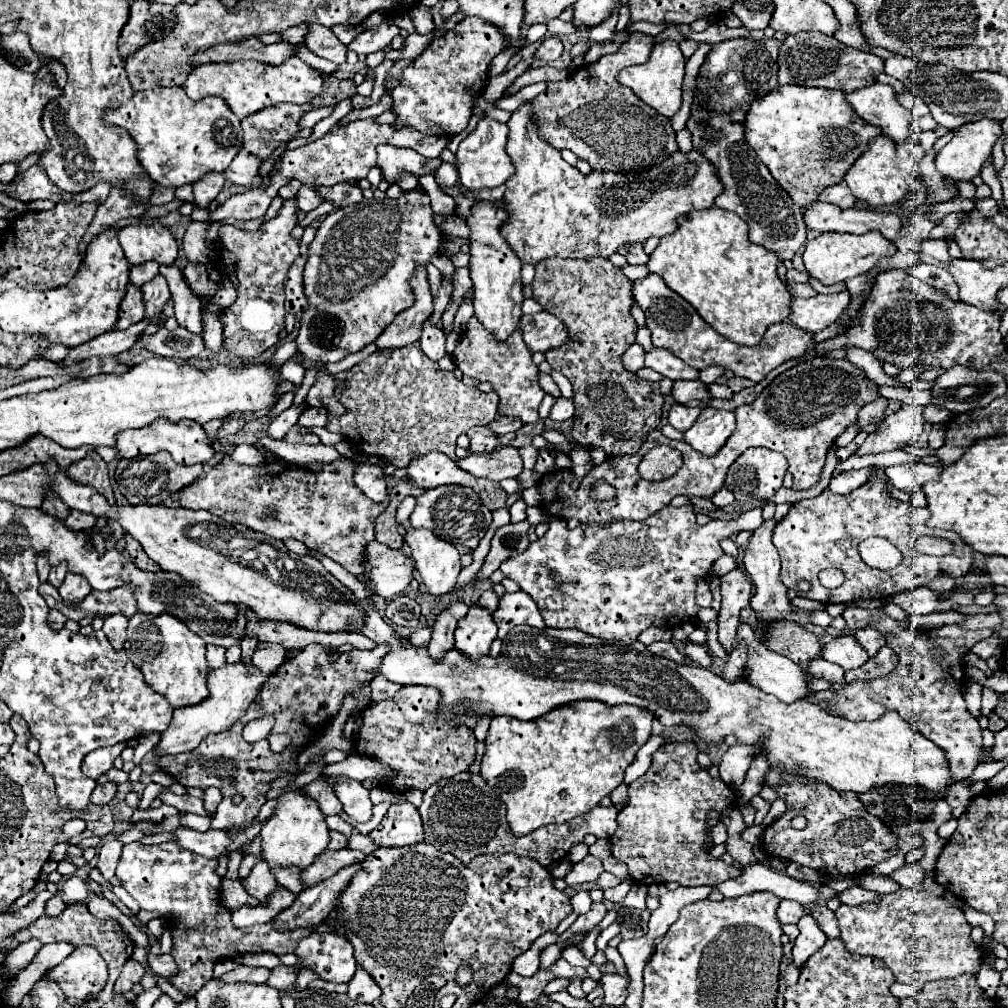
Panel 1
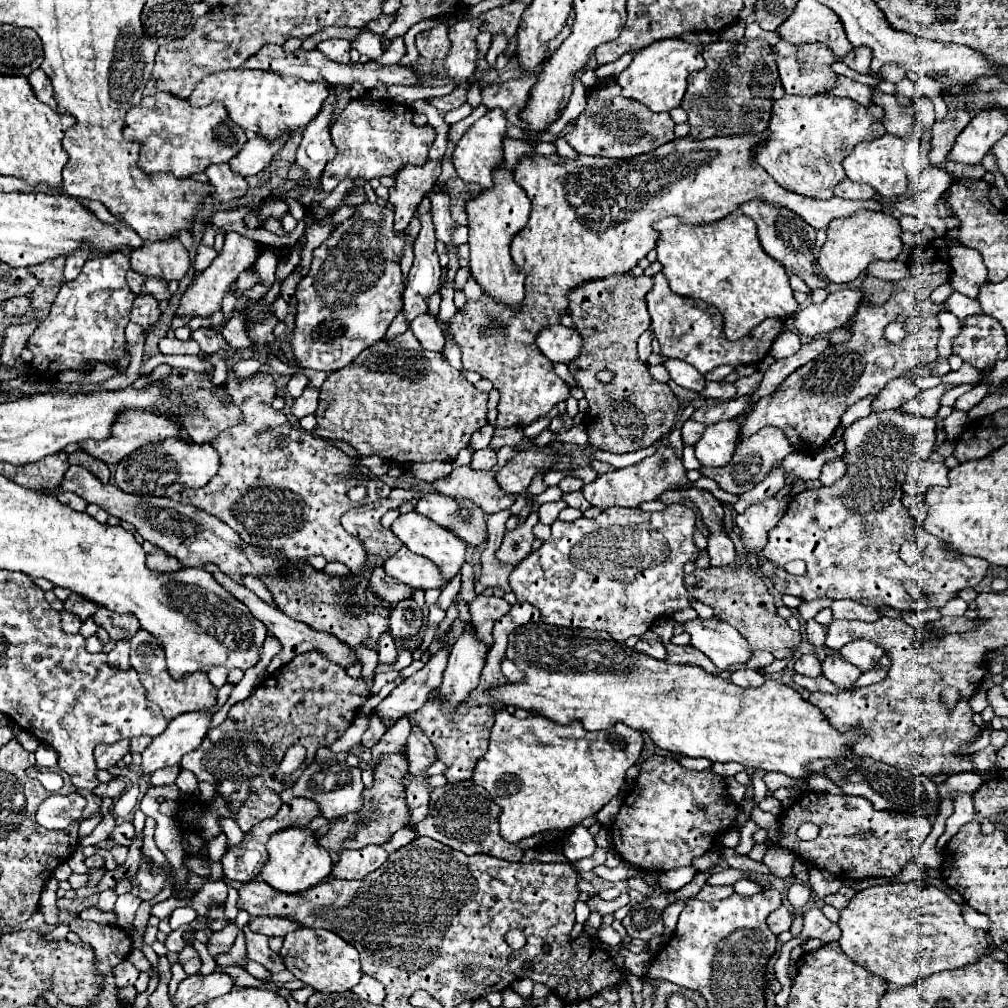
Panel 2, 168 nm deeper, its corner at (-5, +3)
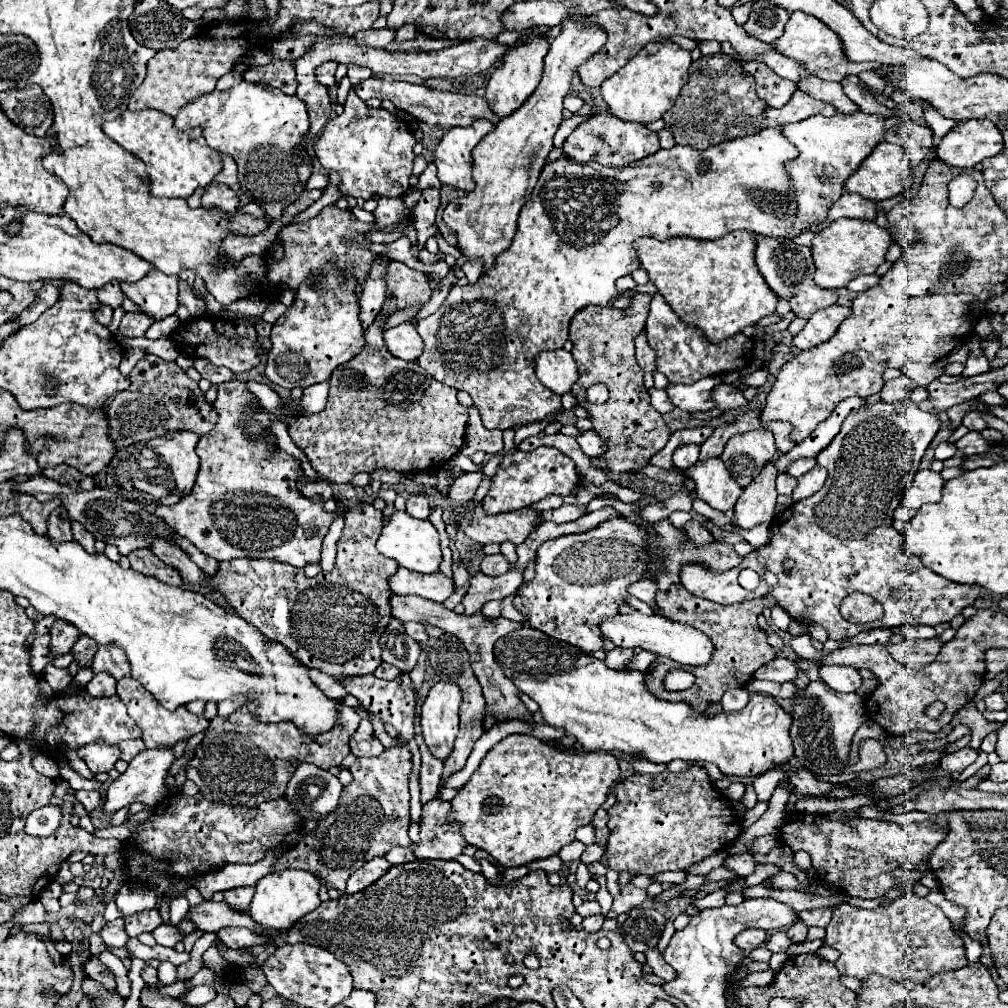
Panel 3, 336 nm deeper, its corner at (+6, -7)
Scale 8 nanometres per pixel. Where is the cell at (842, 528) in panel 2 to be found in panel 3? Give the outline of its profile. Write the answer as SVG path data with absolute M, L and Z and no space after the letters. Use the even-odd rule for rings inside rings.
M912 400L896 404L876 402L850 412L838 436L816 456L816 462L830 470L824 488L774 516L768 544L746 554L740 566L724 574L714 574L698 564L688 564L680 572L682 584L692 594L718 604L772 596L794 620L822 624L832 640L852 638L868 628L900 628L908 624L936 626L950 622L964 606L974 604L980 586L952 584L928 570L920 558L904 552L902 534L892 524L904 488L908 488L912 476L918 472L920 460L938 428L938 416L920 410ZM786 560L794 562L790 570L784 568ZM742 568L752 568L760 574L760 586L756 590L744 590L738 584ZM766 570L778 576L776 588L766 586ZM892 588L902 590L900 600L890 596ZM852 592L874 596L884 606L884 616L872 624L852 624L844 620L840 602Z

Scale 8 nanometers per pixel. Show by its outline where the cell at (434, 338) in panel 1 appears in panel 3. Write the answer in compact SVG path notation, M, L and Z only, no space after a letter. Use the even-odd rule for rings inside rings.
M404 322L400 326L394 326L384 332L384 342L386 348L402 360L414 362L424 350L424 340L416 332L416 326L412 322Z

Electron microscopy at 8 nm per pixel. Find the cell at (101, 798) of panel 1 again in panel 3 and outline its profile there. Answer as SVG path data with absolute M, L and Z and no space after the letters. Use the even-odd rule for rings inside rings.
M78 790L76 792L76 800L88 810L88 812L92 812L92 810L96 810L98 806L102 806L102 796L100 796L100 792L86 792L86 790Z

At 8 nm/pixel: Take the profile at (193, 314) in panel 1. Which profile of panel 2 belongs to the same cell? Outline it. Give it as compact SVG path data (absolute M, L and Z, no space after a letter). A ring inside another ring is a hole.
M205 328L195 330L195 332L193 332L193 340L201 346L201 350L203 350L207 356L217 354L219 350L225 352L225 358L231 358L231 356L235 354L235 348L231 348L231 346L225 342L225 338L223 338L219 332L215 332L215 330L205 330Z

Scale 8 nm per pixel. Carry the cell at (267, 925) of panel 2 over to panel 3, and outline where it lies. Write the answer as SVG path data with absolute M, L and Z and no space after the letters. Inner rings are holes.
M224 928L216 936L220 940L224 940L224 944L228 948L254 948L258 944L272 944L272 940L268 936L254 934L248 928Z

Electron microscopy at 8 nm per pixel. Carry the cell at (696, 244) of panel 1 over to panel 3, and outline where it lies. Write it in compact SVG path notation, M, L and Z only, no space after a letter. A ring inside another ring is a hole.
M736 230L716 240L676 238L660 242L656 238L638 238L634 242L642 268L648 270L650 282L654 282L668 306L686 324L702 328L714 344L776 312L778 298L758 272L754 248L756 234L748 230Z

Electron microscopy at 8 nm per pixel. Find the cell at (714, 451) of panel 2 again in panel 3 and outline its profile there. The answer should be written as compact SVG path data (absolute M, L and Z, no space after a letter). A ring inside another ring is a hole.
M706 458L684 470L688 478L696 484L696 494L712 508L726 512L732 510L742 494L736 480L730 478L722 458Z

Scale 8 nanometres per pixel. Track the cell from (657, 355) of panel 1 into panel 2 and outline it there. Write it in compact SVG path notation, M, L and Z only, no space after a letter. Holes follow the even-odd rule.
M671 358L671 360L665 360L663 366L669 370L671 380L673 380L677 386L681 386L681 388L685 388L685 390L693 390L693 392L701 392L701 390L703 390L705 378L703 378L693 366L689 366L687 362Z

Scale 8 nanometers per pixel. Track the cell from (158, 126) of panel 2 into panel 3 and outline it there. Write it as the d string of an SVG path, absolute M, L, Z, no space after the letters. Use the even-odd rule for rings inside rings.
M126 110L116 120L104 124L104 132L122 148L136 154L148 172L150 192L164 198L188 198L196 188L204 188L222 168L222 154L210 148L204 140L202 128L190 128L180 132L174 126L174 118L158 110Z

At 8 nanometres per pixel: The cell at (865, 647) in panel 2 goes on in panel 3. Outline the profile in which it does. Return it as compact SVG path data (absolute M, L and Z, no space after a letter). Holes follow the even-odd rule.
M822 666L820 678L838 692L856 692L862 684L862 676L854 666Z

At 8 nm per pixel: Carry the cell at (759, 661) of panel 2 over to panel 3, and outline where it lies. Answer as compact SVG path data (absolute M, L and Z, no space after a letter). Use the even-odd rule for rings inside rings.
M774 658L764 668L758 668L754 672L756 680L772 680L772 682L792 682L798 676L798 668L788 658Z

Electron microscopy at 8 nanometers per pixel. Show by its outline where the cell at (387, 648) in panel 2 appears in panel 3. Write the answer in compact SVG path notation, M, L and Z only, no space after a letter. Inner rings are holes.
M382 662L382 664L376 668L374 674L376 674L378 678L382 678L382 680L394 680L394 678L400 674L400 670L398 670L396 666L390 666L390 664Z

